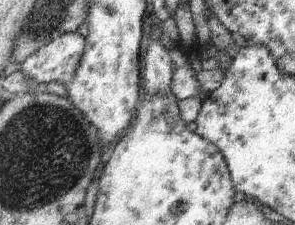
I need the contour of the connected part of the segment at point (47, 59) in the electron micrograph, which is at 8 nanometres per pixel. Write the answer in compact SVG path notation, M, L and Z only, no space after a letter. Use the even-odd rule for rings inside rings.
M66 33L48 42L22 64L36 84L56 82L66 87L78 70L85 38L79 33Z

